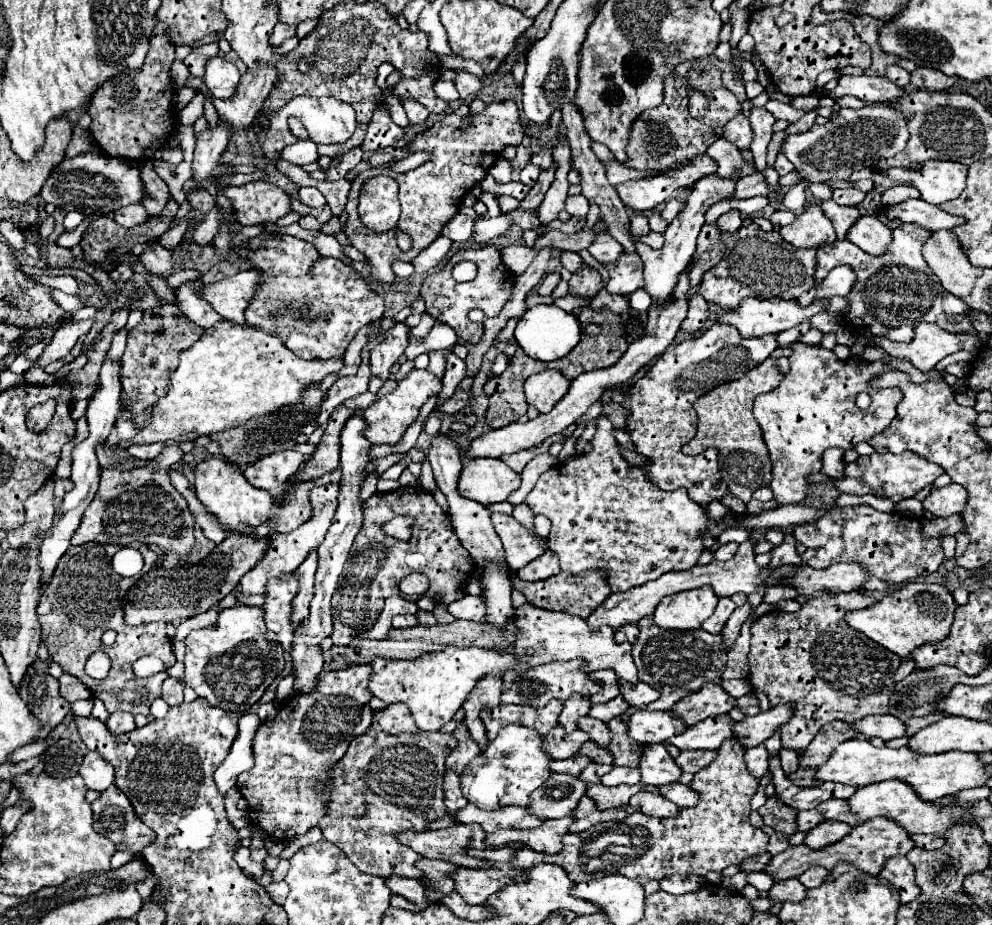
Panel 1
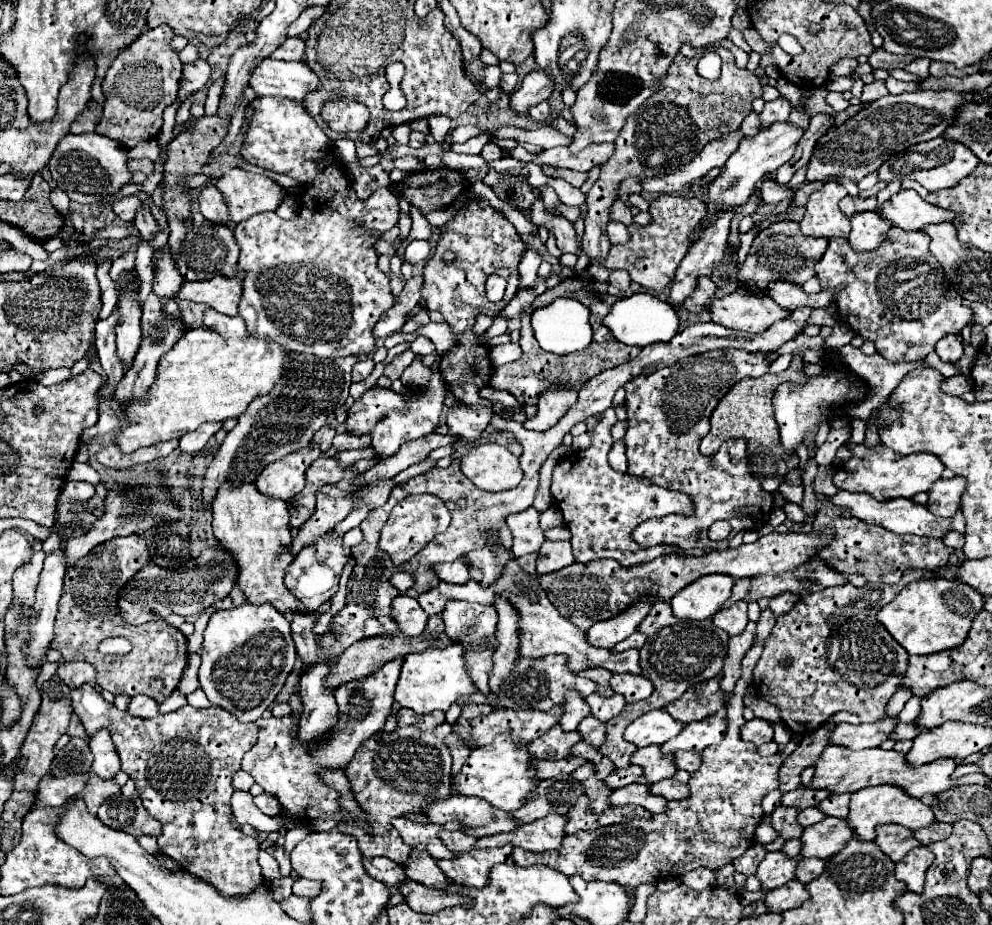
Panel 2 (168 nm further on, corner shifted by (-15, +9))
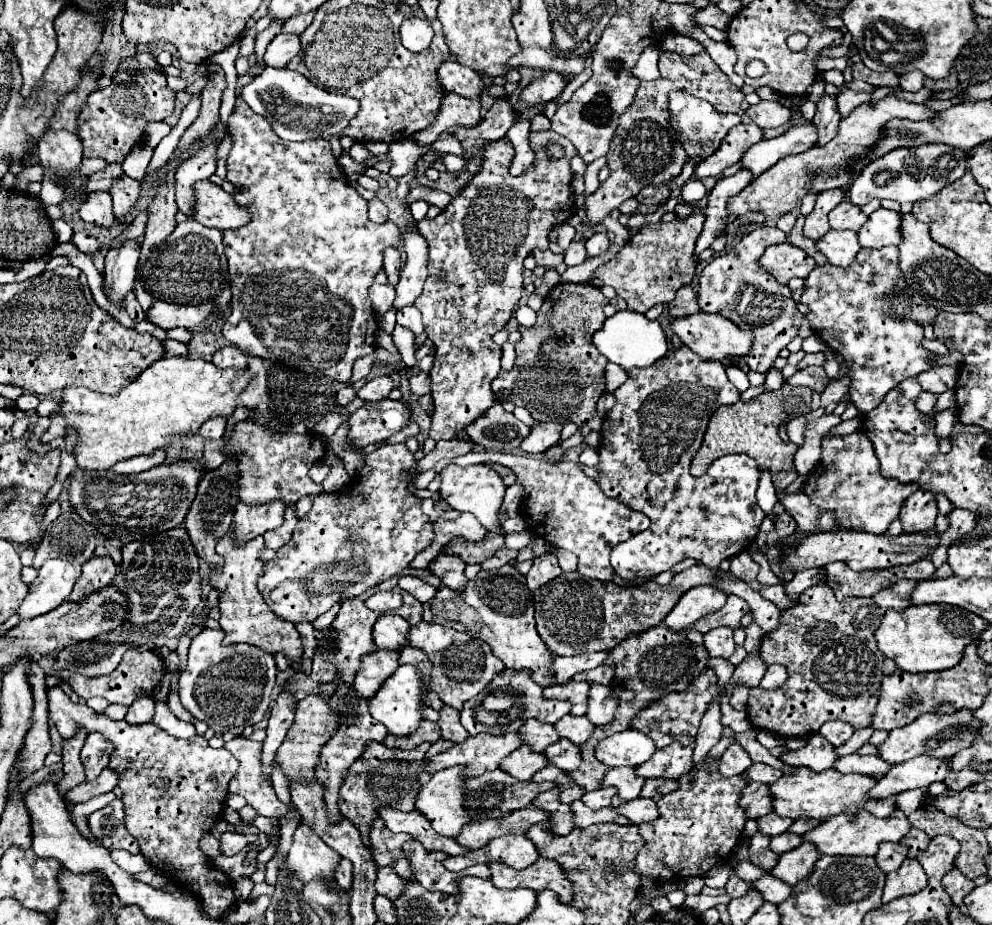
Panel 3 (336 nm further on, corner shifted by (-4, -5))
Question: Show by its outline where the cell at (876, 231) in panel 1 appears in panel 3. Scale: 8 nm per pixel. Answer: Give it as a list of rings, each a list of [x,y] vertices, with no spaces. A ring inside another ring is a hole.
[[[830,229],[820,241],[816,241],[816,247],[820,253],[828,257],[832,265],[838,267],[848,267],[848,263],[852,263],[852,259],[860,251],[854,231],[834,231],[834,229]]]

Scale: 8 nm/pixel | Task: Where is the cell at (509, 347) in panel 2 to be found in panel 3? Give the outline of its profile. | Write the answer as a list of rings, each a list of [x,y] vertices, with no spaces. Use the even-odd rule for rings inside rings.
[[[504,343],[502,345],[502,369],[510,371],[514,367],[514,345],[512,343]]]

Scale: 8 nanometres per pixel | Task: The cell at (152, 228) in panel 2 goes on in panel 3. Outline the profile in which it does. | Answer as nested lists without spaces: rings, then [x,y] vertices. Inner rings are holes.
[[[122,175],[120,179],[114,179],[114,183],[110,187],[110,195],[114,199],[114,215],[116,217],[132,215],[138,193],[140,193],[140,183],[130,179],[128,175]]]

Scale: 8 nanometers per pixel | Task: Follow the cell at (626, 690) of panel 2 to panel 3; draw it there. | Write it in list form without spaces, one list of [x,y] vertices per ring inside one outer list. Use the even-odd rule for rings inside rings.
[[[590,685],[588,693],[588,711],[586,717],[594,725],[604,725],[612,721],[612,715],[616,711],[616,697],[612,695],[610,687]]]

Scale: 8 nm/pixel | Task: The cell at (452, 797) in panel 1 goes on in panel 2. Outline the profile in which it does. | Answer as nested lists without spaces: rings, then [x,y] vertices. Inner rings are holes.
[[[451,733],[447,737],[447,747],[451,749],[451,755],[453,755],[453,773],[459,773],[471,751],[467,749],[467,745],[463,745],[463,741],[459,741],[457,733]]]

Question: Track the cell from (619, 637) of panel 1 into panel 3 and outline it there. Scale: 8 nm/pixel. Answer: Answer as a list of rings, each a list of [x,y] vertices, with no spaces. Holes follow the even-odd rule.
[[[600,665],[592,671],[584,671],[578,673],[574,677],[574,681],[586,681],[586,683],[600,683],[600,685],[610,685],[612,683],[612,667],[608,665]]]

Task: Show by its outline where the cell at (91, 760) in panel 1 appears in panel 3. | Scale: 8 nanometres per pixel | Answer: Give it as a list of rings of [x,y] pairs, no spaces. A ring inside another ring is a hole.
[[[90,733],[86,737],[86,743],[84,743],[82,751],[80,751],[80,759],[82,759],[88,781],[96,779],[102,773],[102,769],[108,767],[112,751],[114,751],[114,747],[104,735]]]

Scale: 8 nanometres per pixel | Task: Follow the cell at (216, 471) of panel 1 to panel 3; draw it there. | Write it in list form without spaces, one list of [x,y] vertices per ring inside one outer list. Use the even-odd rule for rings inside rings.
[[[232,531],[224,539],[220,539],[220,543],[216,545],[216,553],[224,557],[224,567],[220,571],[212,573],[210,585],[218,587],[222,591],[218,607],[222,611],[220,627],[226,633],[224,645],[228,645],[228,643],[248,643],[248,645],[254,645],[254,647],[270,653],[270,655],[284,653],[290,663],[300,665],[302,663],[302,643],[300,643],[298,631],[294,629],[292,623],[286,623],[278,615],[272,615],[268,605],[264,603],[260,591],[256,589],[258,575],[260,575],[260,571],[264,571],[264,563],[258,559],[258,555],[264,549],[266,547],[264,547],[262,537],[256,537],[242,547],[234,547]]]

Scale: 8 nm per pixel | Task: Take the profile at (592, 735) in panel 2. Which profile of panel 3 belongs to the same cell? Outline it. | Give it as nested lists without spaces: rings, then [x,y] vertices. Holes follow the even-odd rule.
[[[560,739],[560,741],[552,743],[550,747],[546,747],[544,757],[546,757],[548,765],[554,765],[554,767],[558,767],[562,771],[578,769],[580,763],[582,763],[578,745],[572,745],[572,743],[564,741],[564,739]]]

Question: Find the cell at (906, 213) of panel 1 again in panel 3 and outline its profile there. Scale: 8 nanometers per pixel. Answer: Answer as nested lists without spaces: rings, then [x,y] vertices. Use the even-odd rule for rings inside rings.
[[[878,209],[858,231],[862,249],[880,249],[886,245],[900,245],[900,213]]]

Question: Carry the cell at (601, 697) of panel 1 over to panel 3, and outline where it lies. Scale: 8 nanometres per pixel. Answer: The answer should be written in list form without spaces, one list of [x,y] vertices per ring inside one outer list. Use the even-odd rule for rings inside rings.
[[[564,683],[564,685],[552,685],[552,687],[544,687],[544,699],[558,699],[558,701],[570,701],[572,709],[570,715],[584,715],[586,705],[588,705],[588,683]]]

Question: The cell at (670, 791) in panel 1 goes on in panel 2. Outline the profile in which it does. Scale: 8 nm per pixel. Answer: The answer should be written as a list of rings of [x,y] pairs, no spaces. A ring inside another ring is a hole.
[[[663,779],[655,785],[651,785],[651,793],[661,795],[661,797],[669,797],[669,799],[685,799],[689,797],[689,785],[679,783],[677,779]]]

